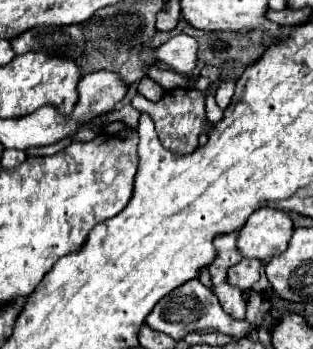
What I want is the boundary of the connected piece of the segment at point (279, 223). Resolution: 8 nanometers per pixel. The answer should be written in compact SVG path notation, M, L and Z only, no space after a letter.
M259 208L253 212L237 236L237 250L243 258L255 258L261 262L281 254L293 234L291 218L273 208Z

